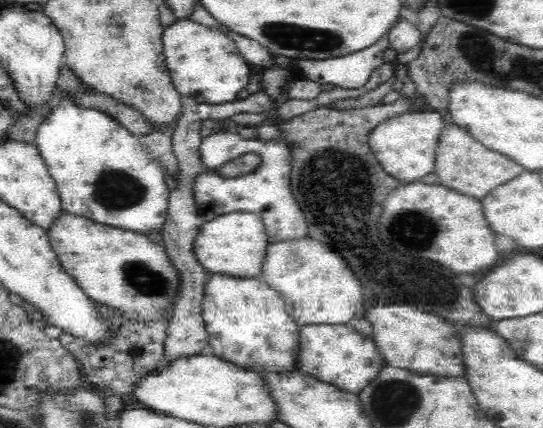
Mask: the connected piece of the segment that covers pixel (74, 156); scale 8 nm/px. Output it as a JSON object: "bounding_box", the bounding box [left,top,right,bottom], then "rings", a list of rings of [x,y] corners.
{"bounding_box":[34,101,169,233],"rings":[[[66,101],[49,110],[44,120],[36,126],[34,135],[34,144],[54,179],[64,211],[124,230],[140,233],[161,230],[167,216],[169,190],[163,179],[163,169],[144,148],[141,136],[132,134],[108,111]]]}

